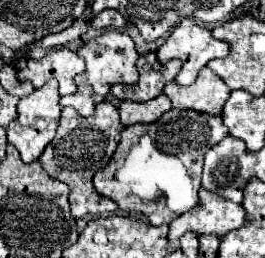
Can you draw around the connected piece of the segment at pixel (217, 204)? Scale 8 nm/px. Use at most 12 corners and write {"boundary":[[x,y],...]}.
{"boundary":[[207,189],[197,205],[169,227],[169,239],[183,233],[223,237],[245,221],[245,209]]}

